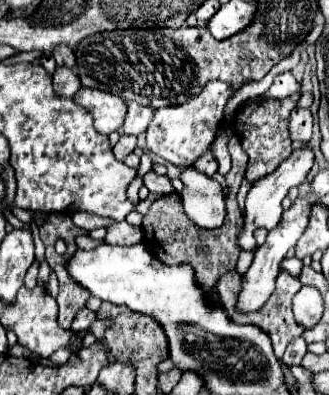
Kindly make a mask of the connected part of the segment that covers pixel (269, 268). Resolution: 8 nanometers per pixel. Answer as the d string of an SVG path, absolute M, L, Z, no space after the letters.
M309 198L293 200L291 208L283 212L281 222L277 224L277 228L267 234L267 242L257 248L253 264L249 266L249 270L243 274L243 280L241 280L241 292L237 296L237 312L257 312L269 300L271 292L275 290L275 278L279 274L279 262L285 258L287 250L297 244L299 236L307 228L311 208L313 208L313 202Z

